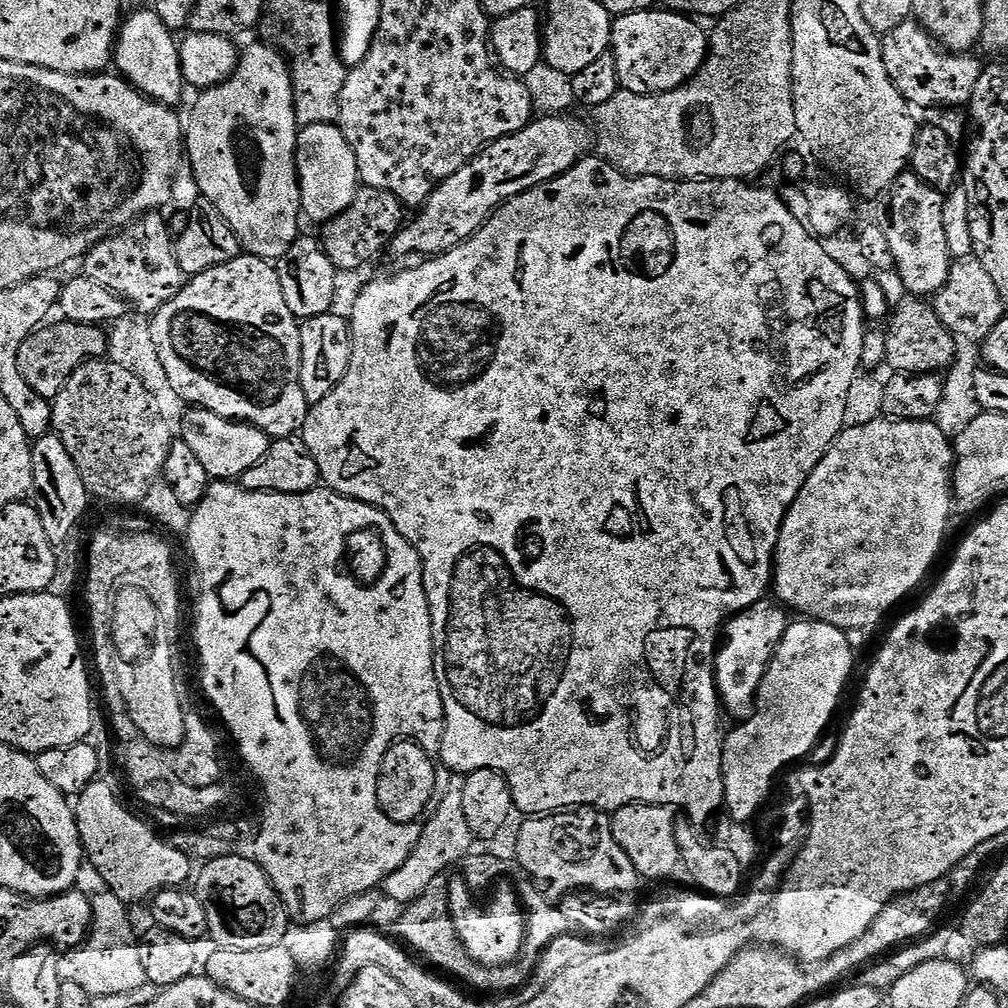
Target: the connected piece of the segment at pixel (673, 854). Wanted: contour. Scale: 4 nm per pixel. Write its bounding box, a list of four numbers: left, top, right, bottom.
[611,804,681,880]

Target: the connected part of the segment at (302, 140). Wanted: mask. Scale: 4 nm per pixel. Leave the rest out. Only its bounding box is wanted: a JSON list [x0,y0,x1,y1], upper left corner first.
[296,124,362,220]

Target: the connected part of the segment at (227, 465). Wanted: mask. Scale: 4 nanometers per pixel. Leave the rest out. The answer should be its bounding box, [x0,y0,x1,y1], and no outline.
[182,407,270,482]

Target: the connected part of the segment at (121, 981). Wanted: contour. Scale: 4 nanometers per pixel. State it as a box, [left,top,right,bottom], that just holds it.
[61,890,148,998]

